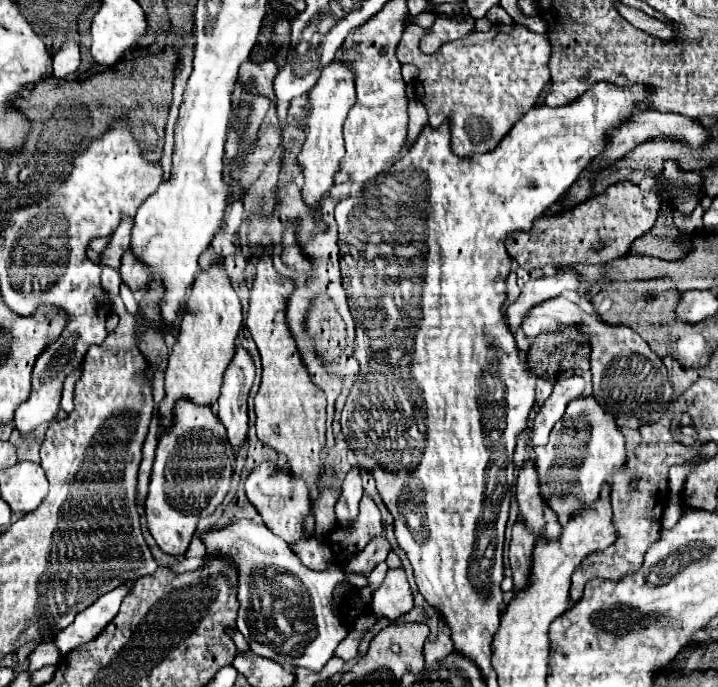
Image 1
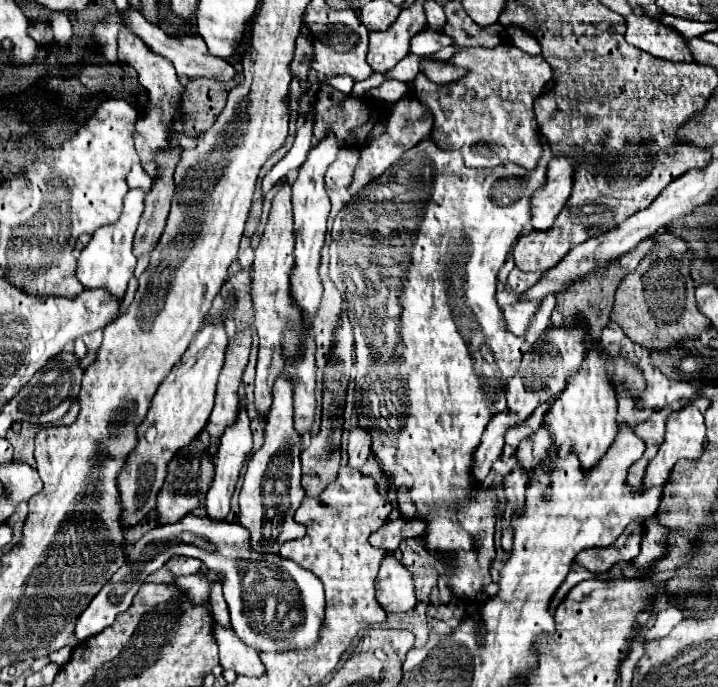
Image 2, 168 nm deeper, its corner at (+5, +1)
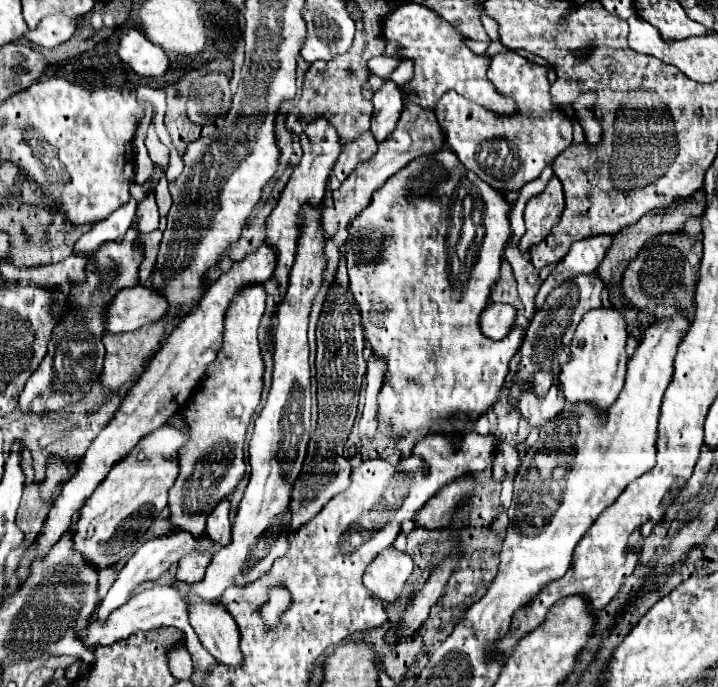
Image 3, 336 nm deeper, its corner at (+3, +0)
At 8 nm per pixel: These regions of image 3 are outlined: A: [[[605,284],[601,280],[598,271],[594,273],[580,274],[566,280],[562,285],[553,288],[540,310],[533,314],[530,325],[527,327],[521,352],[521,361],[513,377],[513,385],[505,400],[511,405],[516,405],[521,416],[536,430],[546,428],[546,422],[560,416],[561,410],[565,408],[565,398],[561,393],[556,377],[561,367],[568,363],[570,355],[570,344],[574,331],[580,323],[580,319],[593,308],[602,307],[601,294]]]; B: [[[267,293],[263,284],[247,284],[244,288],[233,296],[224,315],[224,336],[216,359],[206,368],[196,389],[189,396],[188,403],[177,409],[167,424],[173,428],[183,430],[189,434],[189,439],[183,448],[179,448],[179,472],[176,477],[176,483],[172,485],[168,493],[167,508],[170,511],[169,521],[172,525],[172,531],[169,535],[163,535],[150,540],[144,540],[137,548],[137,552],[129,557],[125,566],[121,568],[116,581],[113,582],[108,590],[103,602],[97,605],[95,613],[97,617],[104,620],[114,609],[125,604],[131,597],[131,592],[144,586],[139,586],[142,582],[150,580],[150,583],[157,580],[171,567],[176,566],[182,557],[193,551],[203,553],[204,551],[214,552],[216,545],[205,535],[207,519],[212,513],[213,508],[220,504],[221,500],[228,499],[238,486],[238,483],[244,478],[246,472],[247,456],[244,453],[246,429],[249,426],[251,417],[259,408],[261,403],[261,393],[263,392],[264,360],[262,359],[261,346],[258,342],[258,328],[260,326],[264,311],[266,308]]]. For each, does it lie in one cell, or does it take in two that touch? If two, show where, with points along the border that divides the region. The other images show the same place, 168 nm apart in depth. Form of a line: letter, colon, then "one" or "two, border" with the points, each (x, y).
A: two, border (555, 382), (542, 396), (536, 396), (529, 389), (527, 390), (517, 400), (516, 405)
B: two, border (172, 530), (185, 530), (194, 536), (204, 535)

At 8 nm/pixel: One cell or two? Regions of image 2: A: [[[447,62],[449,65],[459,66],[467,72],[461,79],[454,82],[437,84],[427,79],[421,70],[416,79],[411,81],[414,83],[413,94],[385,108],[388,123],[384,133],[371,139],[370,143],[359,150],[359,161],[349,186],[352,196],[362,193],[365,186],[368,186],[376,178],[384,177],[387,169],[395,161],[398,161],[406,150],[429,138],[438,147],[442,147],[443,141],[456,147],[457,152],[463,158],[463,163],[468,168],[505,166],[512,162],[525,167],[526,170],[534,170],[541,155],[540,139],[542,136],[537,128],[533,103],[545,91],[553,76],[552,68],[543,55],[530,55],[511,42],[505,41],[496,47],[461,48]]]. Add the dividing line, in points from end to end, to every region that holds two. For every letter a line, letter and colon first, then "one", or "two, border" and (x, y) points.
A: two, border (413, 94), (419, 102), (427, 106), (431, 113), (431, 137)

